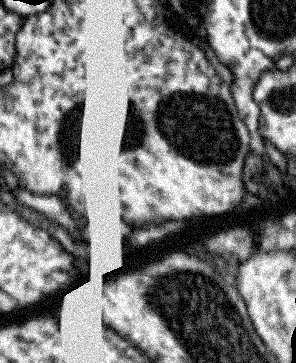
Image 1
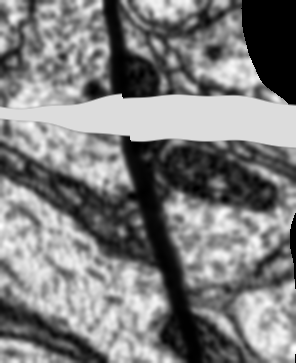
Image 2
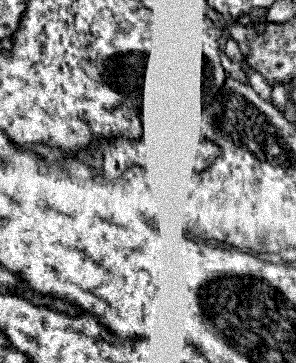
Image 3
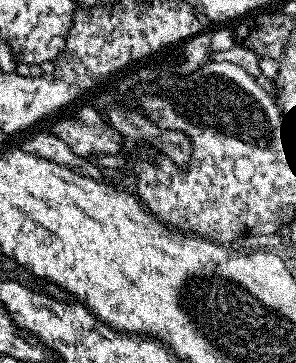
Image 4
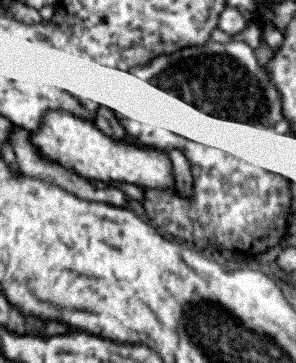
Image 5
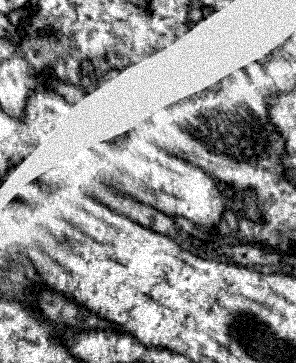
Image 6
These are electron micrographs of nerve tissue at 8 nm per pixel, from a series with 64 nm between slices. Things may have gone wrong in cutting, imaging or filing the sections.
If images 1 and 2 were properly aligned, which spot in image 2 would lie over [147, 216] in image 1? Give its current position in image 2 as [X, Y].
[130, 204]

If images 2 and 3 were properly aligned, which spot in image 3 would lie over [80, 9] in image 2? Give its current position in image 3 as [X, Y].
[61, 4]

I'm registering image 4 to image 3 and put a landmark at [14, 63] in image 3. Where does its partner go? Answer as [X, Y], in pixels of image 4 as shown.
[50, 86]

